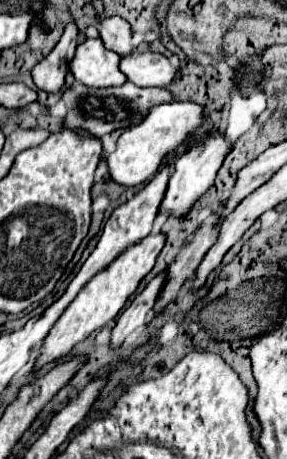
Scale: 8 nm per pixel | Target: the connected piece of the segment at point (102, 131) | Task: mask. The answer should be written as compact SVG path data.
M125 82L123 86L115 86L115 88L89 88L83 84L71 84L61 94L61 100L67 106L63 128L69 128L69 130L81 128L91 136L99 138L99 136L111 134L113 130L119 130L125 126L129 128L137 124L141 118L145 118L145 112L149 112L151 106L161 102L171 102L173 96L165 88L139 88L135 84Z

